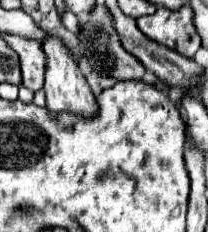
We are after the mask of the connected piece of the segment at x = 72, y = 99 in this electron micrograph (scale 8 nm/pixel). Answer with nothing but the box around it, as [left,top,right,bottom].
[42,34,96,116]

